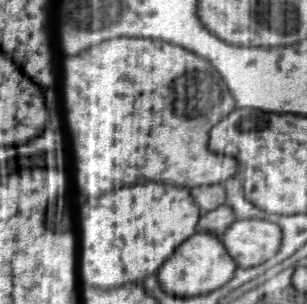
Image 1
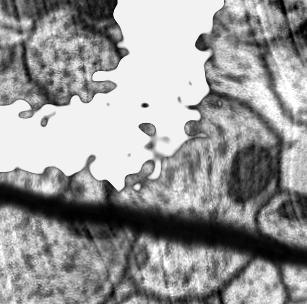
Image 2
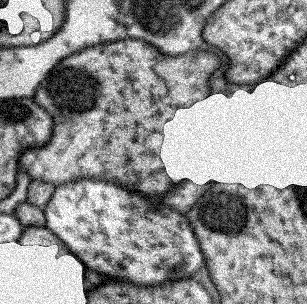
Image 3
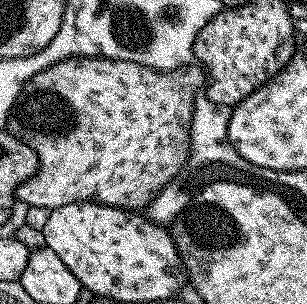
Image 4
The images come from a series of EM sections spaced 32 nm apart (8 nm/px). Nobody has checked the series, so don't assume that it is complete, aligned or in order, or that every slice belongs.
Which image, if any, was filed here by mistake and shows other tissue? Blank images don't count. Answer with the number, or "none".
none

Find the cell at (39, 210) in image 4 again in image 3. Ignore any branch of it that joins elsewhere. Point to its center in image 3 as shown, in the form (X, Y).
(39, 194)

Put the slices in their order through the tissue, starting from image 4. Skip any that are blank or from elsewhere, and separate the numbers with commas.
4, 2, 1, 3

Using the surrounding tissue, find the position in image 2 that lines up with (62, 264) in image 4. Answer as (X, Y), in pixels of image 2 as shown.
(244, 270)

